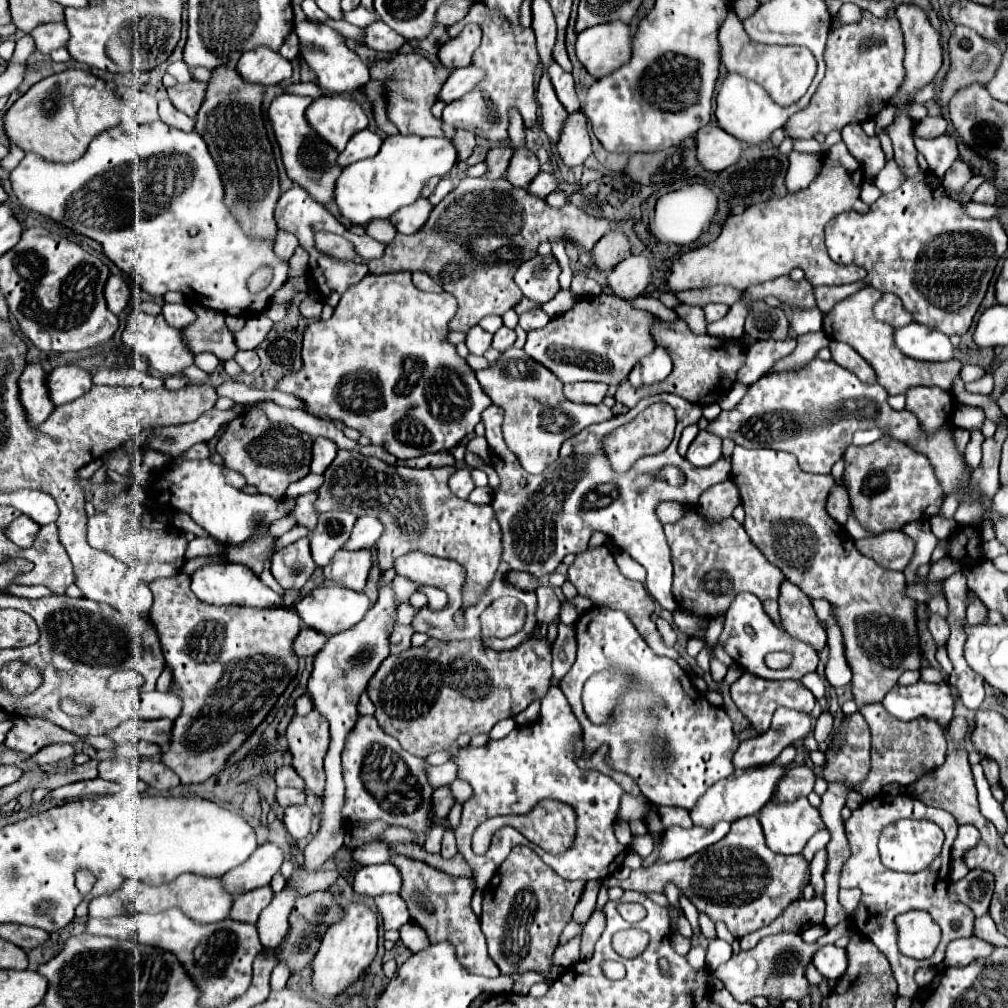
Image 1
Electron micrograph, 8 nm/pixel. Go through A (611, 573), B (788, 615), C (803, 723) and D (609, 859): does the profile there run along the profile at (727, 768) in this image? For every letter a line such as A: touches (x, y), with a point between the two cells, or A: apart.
A: touches (636, 631)
B: apart
C: touches (732, 756)
D: touches (571, 708)

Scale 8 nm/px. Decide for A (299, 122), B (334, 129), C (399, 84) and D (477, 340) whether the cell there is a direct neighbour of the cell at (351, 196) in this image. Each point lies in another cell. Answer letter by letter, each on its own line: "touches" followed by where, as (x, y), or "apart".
A: touches (334, 183)
B: apart
C: touches (420, 135)
D: apart

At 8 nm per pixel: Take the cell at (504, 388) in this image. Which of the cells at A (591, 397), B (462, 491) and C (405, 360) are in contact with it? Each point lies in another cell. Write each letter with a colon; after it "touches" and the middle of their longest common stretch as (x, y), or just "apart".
A: touches (577, 403)
B: apart
C: touches (482, 388)

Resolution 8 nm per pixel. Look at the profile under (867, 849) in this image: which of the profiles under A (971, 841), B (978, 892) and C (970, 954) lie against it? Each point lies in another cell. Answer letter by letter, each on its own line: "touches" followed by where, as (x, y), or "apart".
A: touches (953, 842)
B: touches (968, 907)
C: touches (951, 941)

